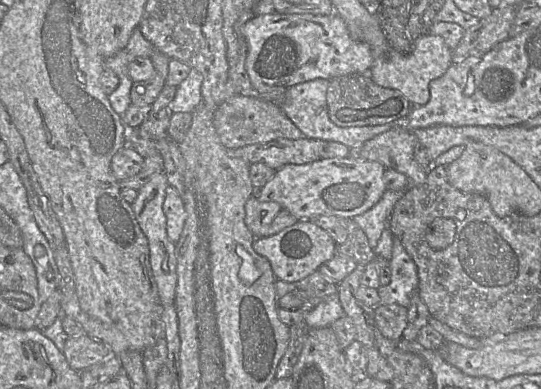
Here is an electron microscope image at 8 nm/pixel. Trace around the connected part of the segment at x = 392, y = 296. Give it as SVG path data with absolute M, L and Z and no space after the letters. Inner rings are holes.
M395 237L389 263L391 281L388 285L378 288L379 305L396 303L409 308L418 287L417 267L400 240Z

